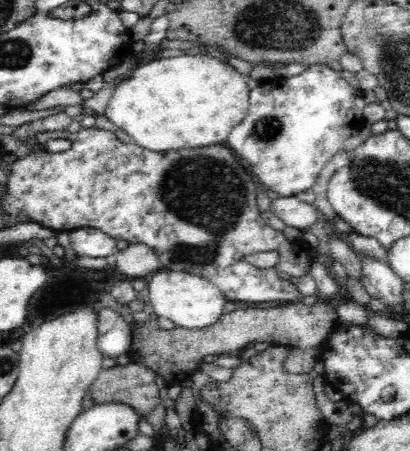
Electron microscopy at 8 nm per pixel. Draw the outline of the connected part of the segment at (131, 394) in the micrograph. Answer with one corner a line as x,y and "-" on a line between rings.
130,363
125,366
119,365
108,370
102,370
98,378
90,386
90,396
96,405
119,402
129,405
132,409
137,410
139,416
145,418
163,400
164,394
155,383
157,376
158,374
154,373
152,369
137,363

